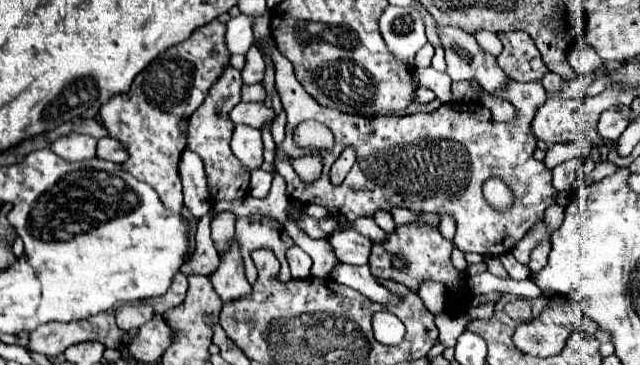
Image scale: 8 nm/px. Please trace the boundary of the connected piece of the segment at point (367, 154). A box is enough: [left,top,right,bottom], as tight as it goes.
[272,38,558,256]

